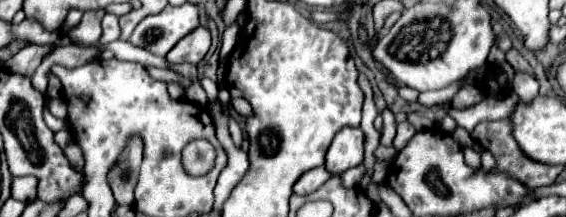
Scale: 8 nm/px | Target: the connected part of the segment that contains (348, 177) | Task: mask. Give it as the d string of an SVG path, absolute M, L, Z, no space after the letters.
M363 165L343 171L343 173L339 175L339 179L341 179L343 187L347 187L347 189L349 189L349 187L355 187L355 185L359 185L359 181L361 181L361 177L363 177L363 171L365 171L365 167L363 167Z

